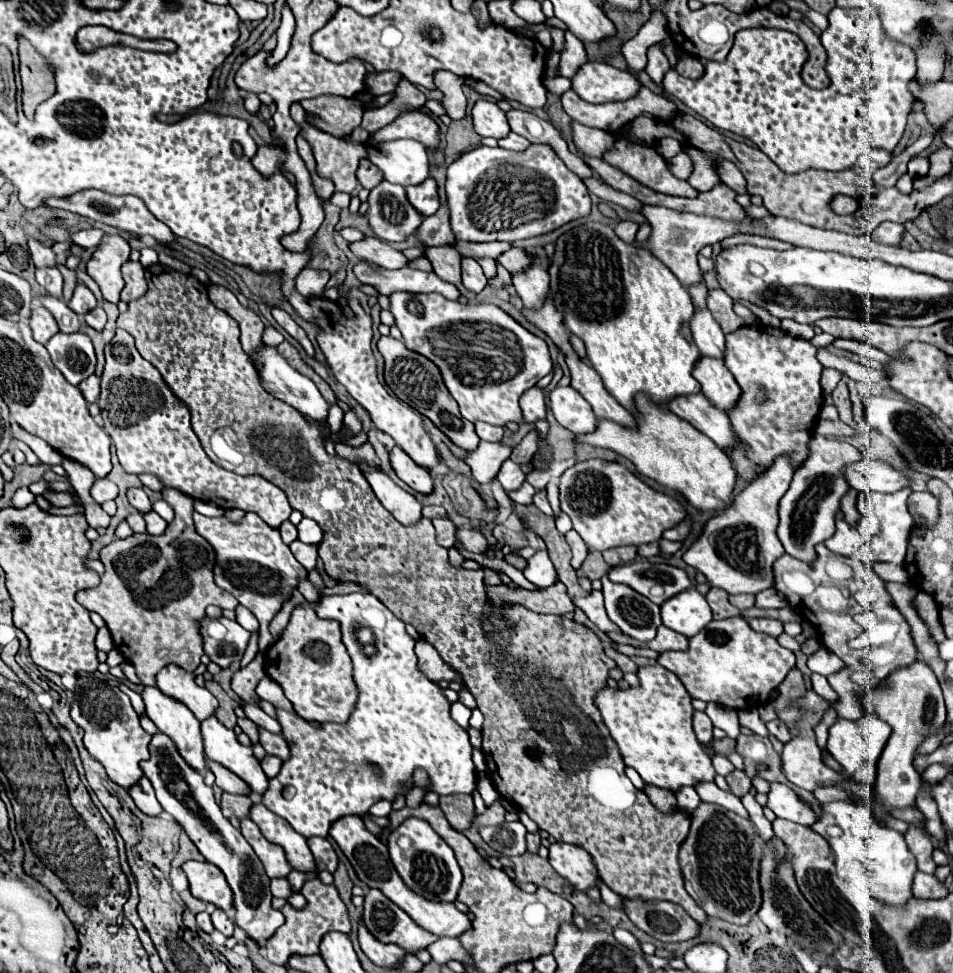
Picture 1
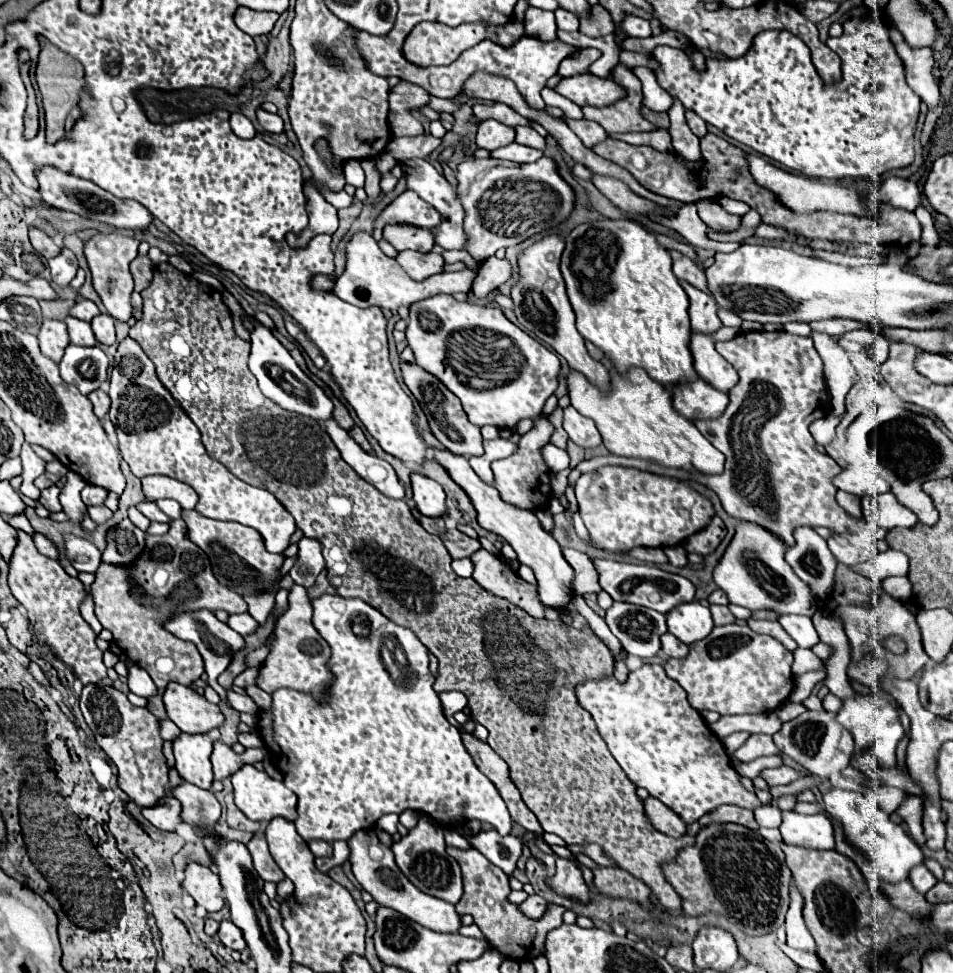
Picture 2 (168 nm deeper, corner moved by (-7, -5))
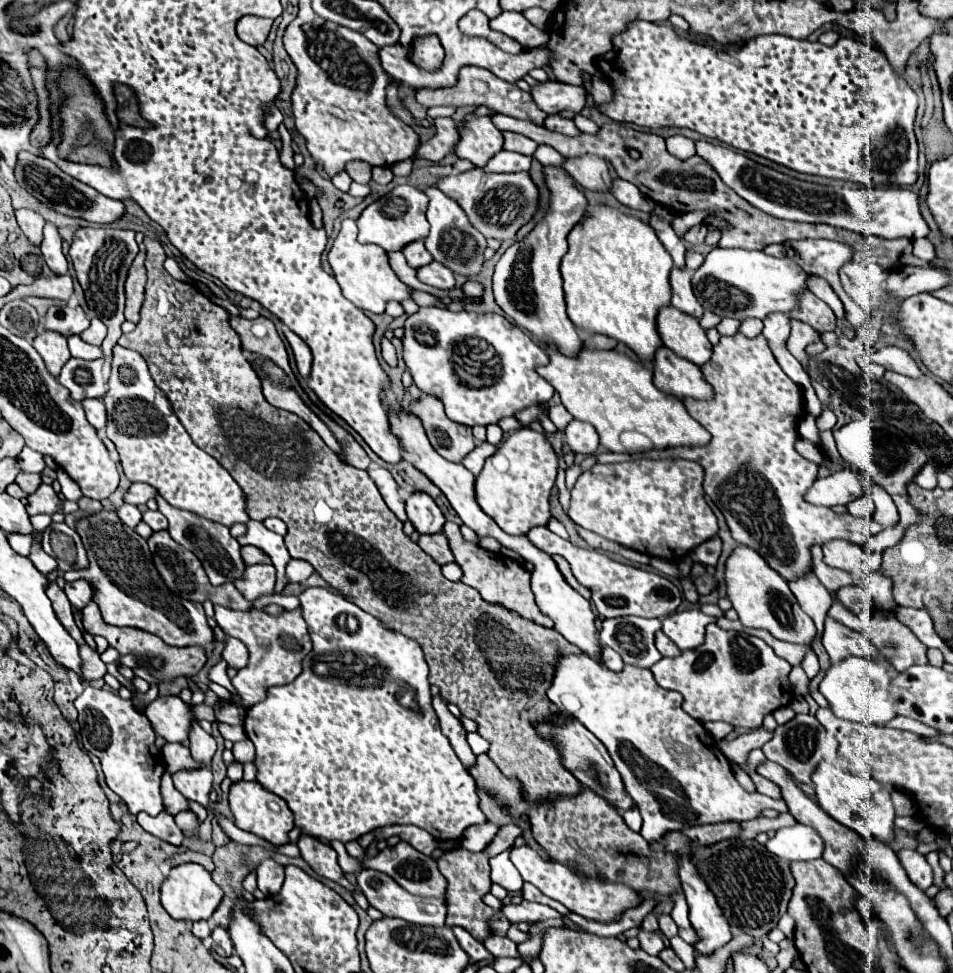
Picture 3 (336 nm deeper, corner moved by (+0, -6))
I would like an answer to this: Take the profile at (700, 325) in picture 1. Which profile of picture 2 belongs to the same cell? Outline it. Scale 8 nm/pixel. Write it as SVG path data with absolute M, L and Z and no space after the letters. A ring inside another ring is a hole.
M680 281L680 285L684 287L686 295L688 295L688 301L690 301L690 307L688 307L688 315L690 315L690 323L692 323L692 329L698 331L698 333L706 333L706 335L712 335L716 329L722 327L716 311L716 303L714 299L696 289L694 285L686 283L686 281Z

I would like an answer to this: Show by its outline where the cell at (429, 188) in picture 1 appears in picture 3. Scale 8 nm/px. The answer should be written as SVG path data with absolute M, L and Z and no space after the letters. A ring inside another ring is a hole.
M397 186L363 210L363 214L357 220L359 242L377 244L383 250L401 250L405 244L413 240L423 240L429 232L425 210L427 210L427 196L421 190L413 186Z

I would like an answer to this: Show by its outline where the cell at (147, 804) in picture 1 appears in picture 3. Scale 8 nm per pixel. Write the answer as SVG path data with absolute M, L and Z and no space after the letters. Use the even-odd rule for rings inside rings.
M161 810L157 816L149 816L145 812L141 812L137 816L137 822L141 824L143 830L147 830L149 834L169 842L169 844L175 844L179 846L183 842L183 832L181 828L175 824L175 818L173 814L169 814L167 810Z

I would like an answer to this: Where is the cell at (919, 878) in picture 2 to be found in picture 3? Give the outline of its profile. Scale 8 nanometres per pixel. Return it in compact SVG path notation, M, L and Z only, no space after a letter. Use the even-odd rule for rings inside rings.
M901 850L901 852L897 852L897 856L899 856L899 862L903 864L909 880L917 888L927 890L933 884L933 870L927 864L923 854L919 854L917 850Z

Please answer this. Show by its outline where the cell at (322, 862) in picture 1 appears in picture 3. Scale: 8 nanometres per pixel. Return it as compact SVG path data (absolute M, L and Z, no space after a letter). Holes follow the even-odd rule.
M301 835L296 844L301 857L319 876L329 878L329 880L353 890L353 886L345 880L345 874L337 862L337 852L329 844L323 844L321 840L309 835Z

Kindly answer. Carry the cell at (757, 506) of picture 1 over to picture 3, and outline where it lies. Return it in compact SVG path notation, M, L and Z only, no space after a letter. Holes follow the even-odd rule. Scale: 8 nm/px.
M743 544L737 546L725 562L725 586L727 598L737 610L743 626L765 628L775 638L795 644L809 644L813 640L815 636L813 620L799 608L785 578L781 574L775 574L775 570L767 566L765 558L759 552Z

